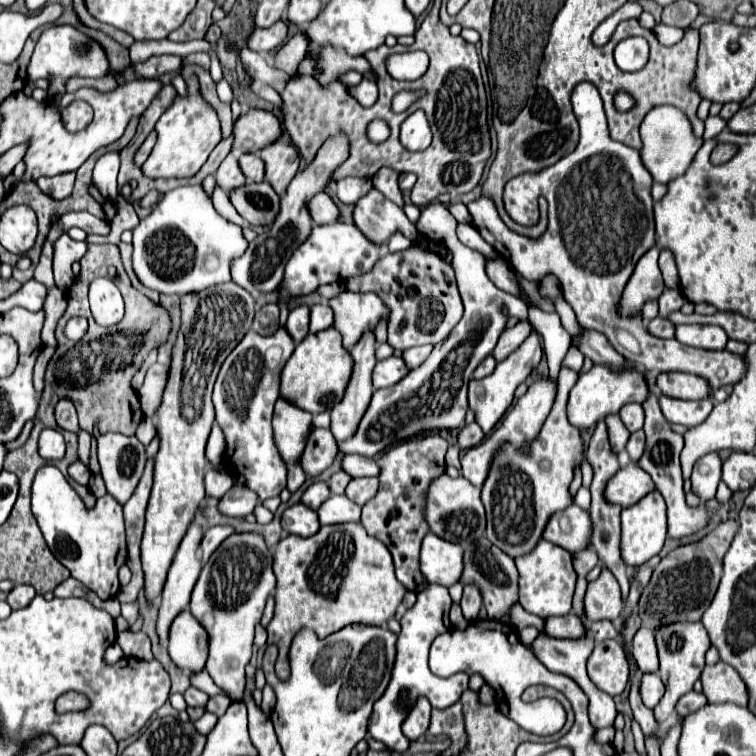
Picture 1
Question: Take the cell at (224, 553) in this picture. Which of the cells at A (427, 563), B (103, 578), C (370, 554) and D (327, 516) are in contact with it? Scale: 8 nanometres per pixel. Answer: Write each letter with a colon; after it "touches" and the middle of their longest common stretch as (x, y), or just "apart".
A: apart
B: apart
C: touches (273, 572)
D: apart

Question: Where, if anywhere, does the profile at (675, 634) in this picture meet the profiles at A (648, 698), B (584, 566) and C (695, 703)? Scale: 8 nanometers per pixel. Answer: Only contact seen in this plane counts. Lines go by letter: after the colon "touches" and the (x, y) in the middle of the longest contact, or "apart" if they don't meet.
A: touches (664, 690)
B: apart
C: touches (682, 696)

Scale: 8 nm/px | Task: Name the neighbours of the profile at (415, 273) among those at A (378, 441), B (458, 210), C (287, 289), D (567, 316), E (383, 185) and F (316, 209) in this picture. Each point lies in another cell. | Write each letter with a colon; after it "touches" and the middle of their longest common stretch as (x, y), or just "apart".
A: touches (460, 299)
B: apart
C: touches (364, 272)
D: apart
E: apart
F: apart

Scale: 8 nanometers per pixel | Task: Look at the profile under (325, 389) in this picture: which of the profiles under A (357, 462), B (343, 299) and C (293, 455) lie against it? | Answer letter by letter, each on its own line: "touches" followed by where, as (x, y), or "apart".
A: apart
B: touches (341, 338)
C: touches (295, 405)

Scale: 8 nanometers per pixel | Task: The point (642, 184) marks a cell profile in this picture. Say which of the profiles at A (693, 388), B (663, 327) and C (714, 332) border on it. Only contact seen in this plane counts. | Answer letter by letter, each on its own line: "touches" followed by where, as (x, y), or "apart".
A: touches (688, 373)
B: touches (657, 336)
C: touches (697, 347)

